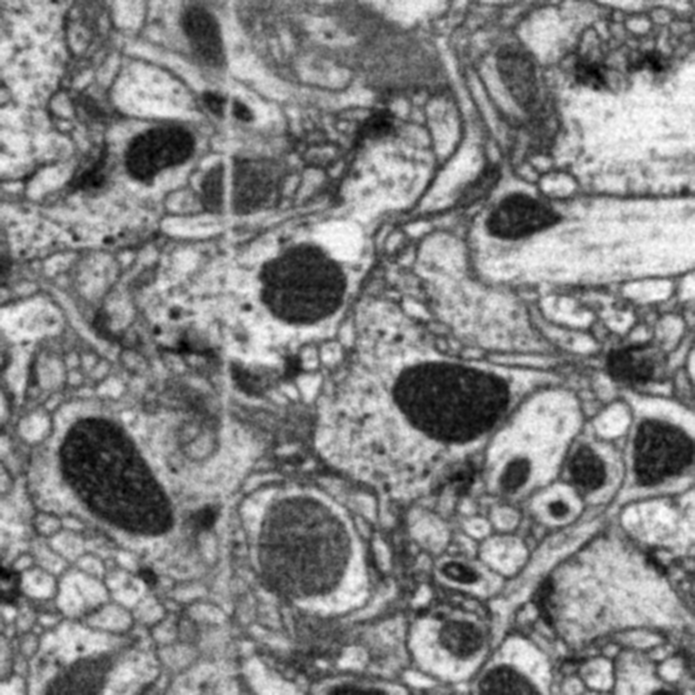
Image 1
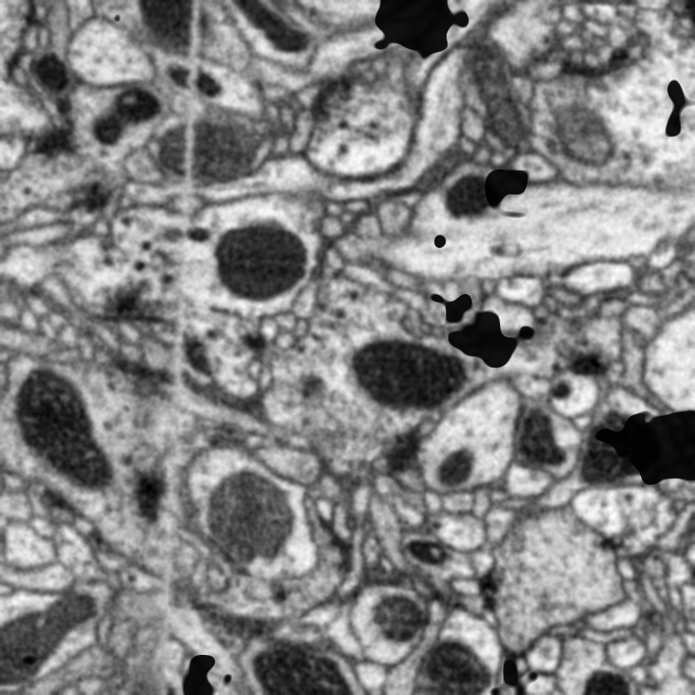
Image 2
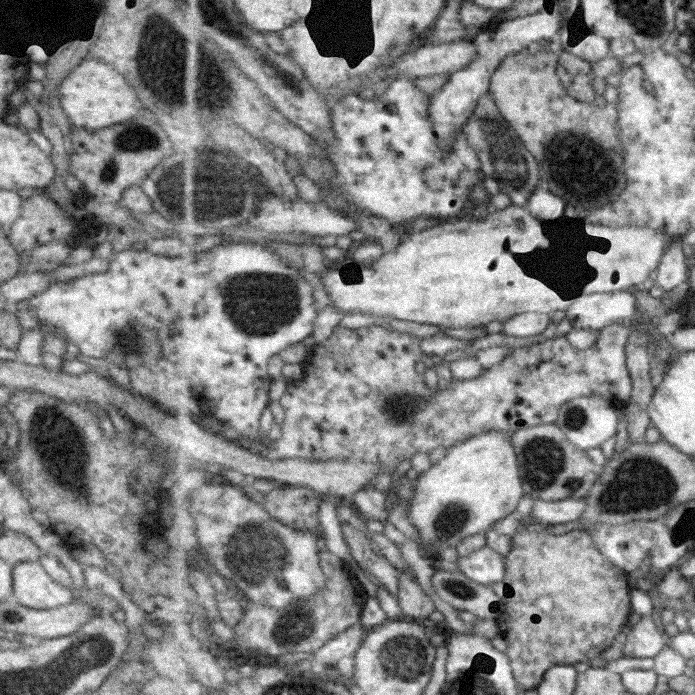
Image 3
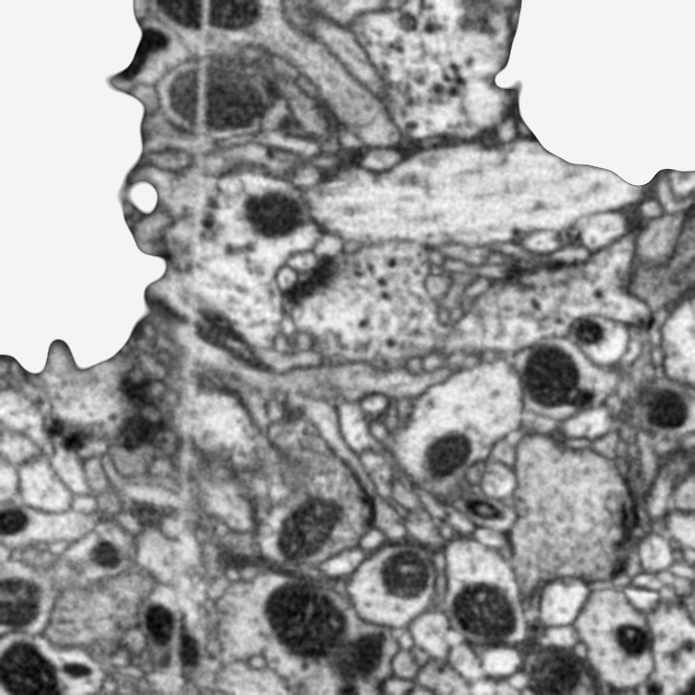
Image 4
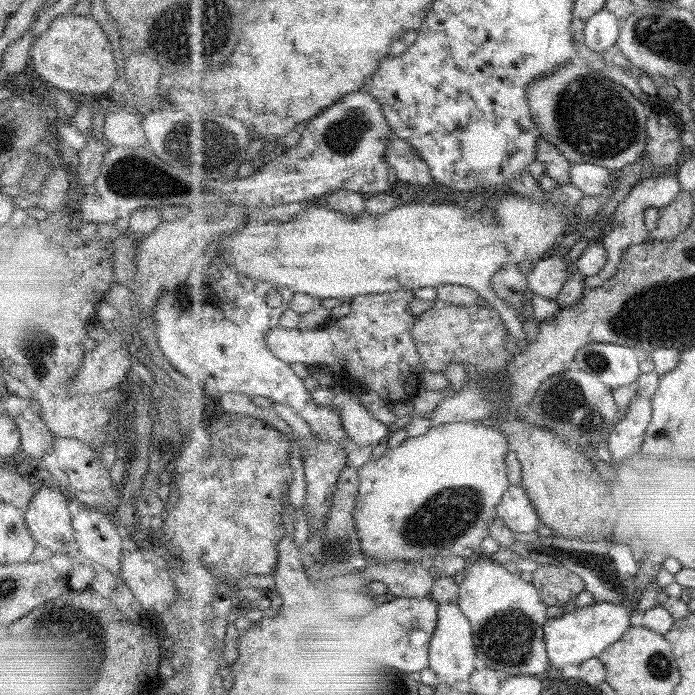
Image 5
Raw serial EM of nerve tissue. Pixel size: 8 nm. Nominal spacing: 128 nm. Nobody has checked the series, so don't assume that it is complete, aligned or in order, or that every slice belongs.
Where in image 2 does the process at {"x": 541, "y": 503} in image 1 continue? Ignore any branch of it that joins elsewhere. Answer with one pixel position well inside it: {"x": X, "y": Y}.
{"x": 522, "y": 482}

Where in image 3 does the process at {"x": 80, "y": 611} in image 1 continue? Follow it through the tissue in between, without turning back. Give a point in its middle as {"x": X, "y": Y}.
{"x": 33, "y": 586}

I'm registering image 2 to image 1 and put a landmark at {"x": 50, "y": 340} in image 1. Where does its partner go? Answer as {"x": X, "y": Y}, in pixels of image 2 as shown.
{"x": 5, "y": 302}

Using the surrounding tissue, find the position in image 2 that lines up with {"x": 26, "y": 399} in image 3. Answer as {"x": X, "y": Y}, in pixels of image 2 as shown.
{"x": 22, "y": 353}

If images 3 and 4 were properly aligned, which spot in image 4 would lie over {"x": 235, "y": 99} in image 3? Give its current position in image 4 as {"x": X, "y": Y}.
{"x": 251, "y": 9}

